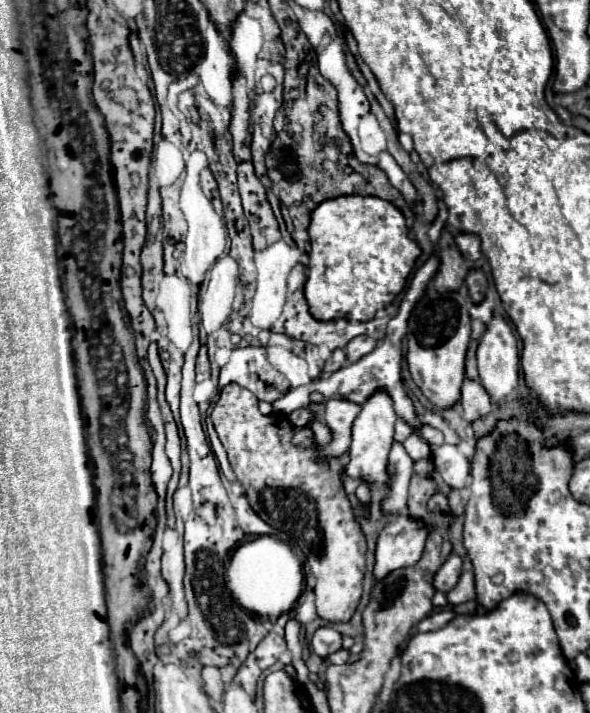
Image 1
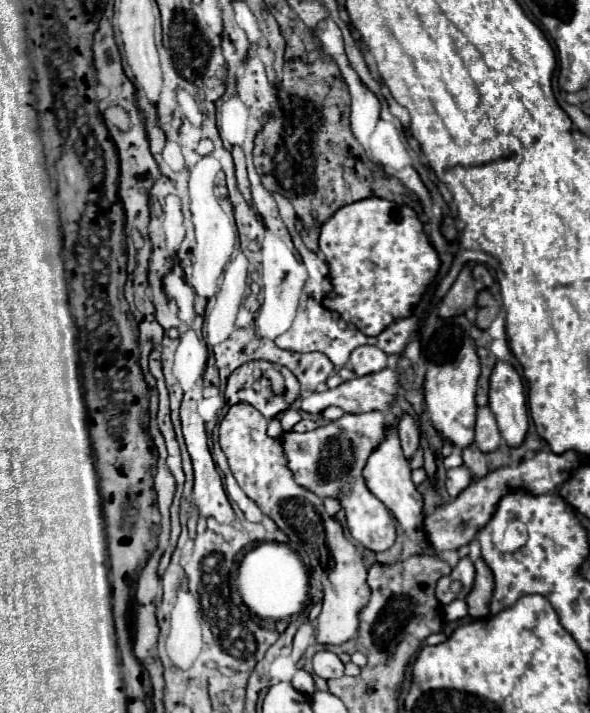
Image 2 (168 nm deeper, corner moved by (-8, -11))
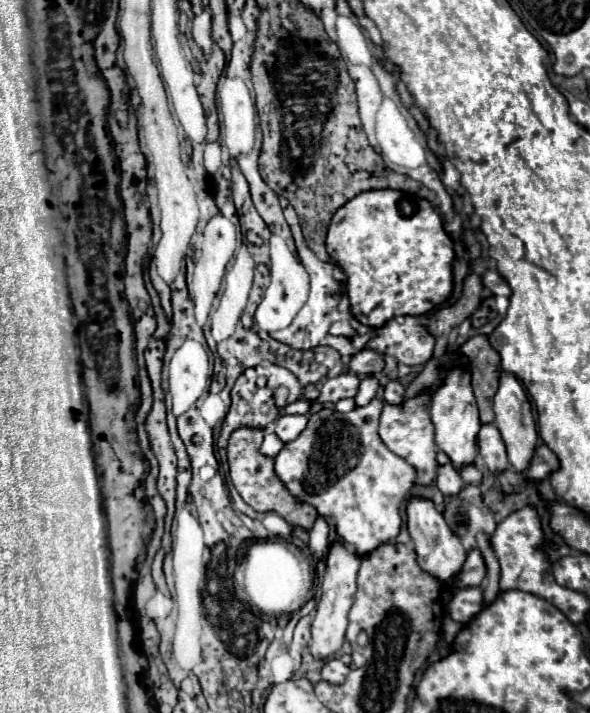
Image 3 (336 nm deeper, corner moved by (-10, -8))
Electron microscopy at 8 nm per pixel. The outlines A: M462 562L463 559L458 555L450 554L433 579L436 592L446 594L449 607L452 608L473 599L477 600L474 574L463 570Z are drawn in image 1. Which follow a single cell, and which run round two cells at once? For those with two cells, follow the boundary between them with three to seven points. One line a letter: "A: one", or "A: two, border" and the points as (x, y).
A: two, border (463, 570), (455, 585), (444, 593)

